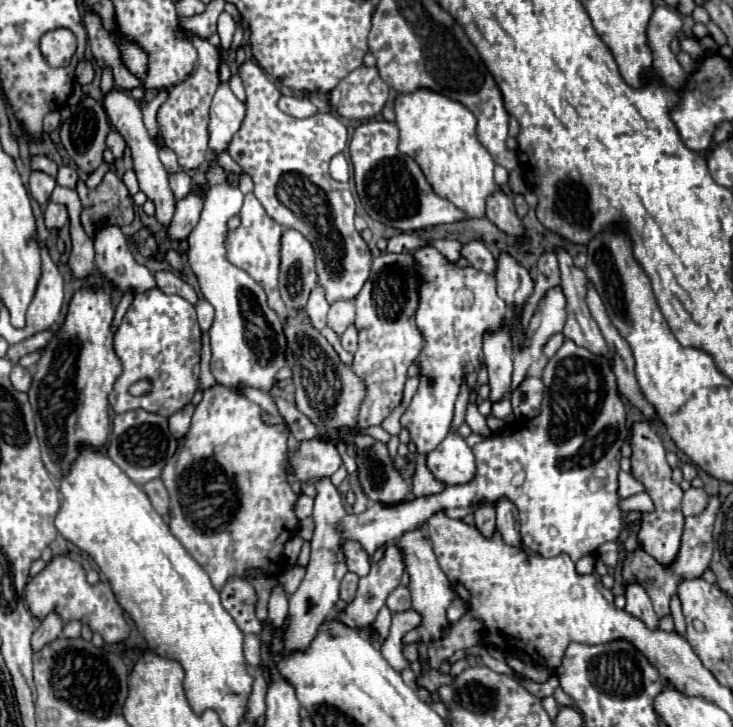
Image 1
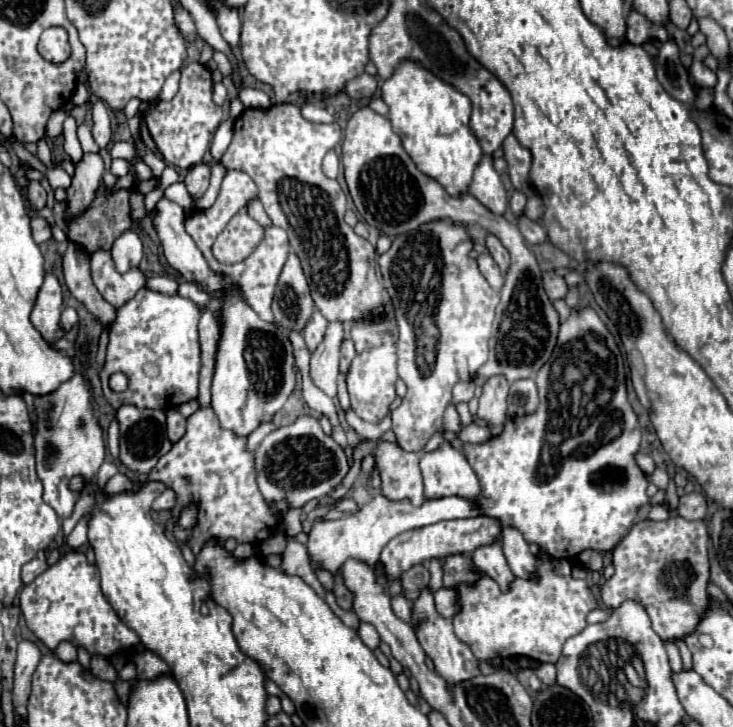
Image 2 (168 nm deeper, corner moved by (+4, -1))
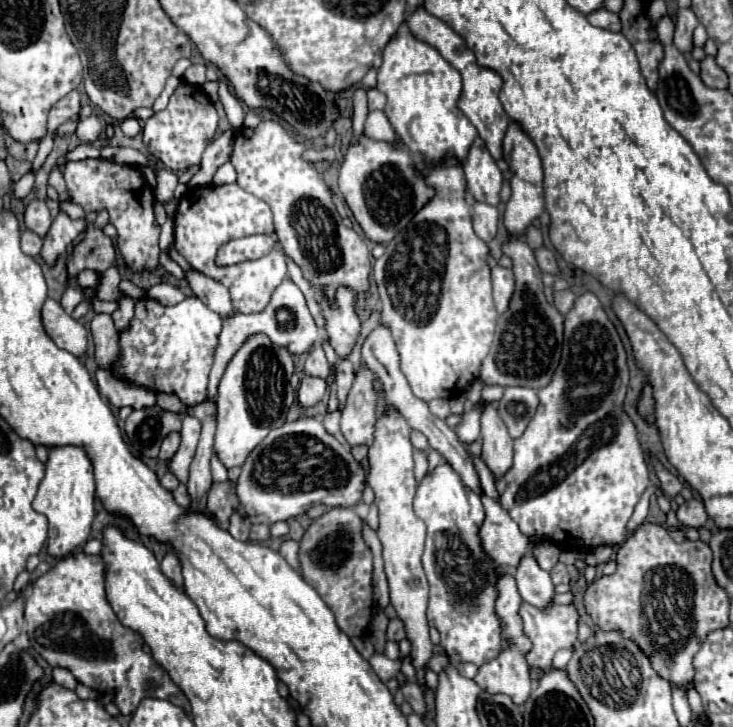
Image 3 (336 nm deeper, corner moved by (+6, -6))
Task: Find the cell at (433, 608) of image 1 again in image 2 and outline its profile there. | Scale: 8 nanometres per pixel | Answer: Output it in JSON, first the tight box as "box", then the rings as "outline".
{"box":[413,590,479,688],"outline":[[[425,590],[417,602],[415,602],[415,610],[413,610],[413,624],[417,626],[417,638],[421,648],[425,650],[425,654],[433,660],[435,664],[435,672],[447,680],[447,686],[453,688],[455,684],[459,684],[461,680],[469,680],[479,676],[479,660],[473,656],[473,652],[469,650],[467,644],[463,644],[461,640],[457,640],[457,636],[453,634],[453,622],[447,618],[441,618],[435,610],[435,602],[433,602],[433,594],[429,590]]]}

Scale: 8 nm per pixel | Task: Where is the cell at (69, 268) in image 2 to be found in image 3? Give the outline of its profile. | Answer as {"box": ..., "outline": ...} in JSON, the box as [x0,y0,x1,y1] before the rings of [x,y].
{"box":[91,315,119,369],"outline":[[[95,315],[91,321],[91,333],[95,341],[95,361],[103,369],[111,369],[119,353],[119,335],[111,315]]]}

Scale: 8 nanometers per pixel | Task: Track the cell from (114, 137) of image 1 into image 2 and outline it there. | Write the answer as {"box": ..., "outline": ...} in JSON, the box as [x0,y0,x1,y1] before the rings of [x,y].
{"box":[91,100,111,148],"outline":[[[99,100],[93,106],[93,128],[91,134],[95,138],[95,142],[99,144],[99,148],[105,148],[111,142],[111,126],[109,126],[109,114],[105,104]]]}

